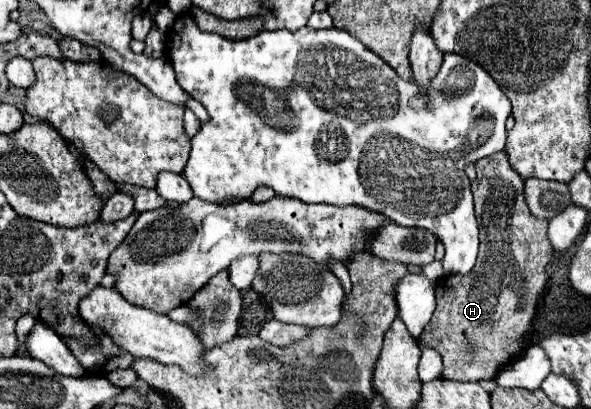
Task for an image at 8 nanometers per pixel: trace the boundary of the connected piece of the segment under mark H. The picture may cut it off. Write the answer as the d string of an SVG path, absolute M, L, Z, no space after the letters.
M496 152L476 162L476 180L472 182L474 210L480 226L480 254L478 262L468 276L446 276L438 282L438 306L424 328L418 344L430 346L444 358L442 376L456 382L478 382L484 378L496 378L498 372L524 352L524 336L536 316L538 296L548 282L546 264L550 262L554 248L548 240L548 220L534 218L524 200L524 178L512 170L508 152Z

